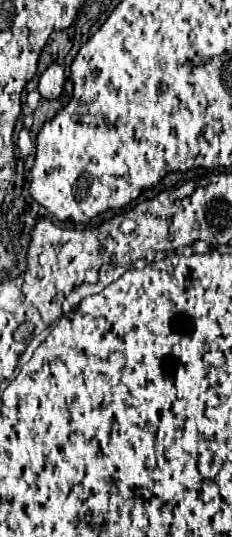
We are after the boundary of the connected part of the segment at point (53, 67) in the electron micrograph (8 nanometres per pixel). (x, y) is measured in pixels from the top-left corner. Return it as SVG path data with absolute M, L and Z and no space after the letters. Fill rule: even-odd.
M50 64L46 68L46 72L40 76L38 90L40 90L42 98L52 100L62 94L62 88L64 88L64 70L58 64Z

